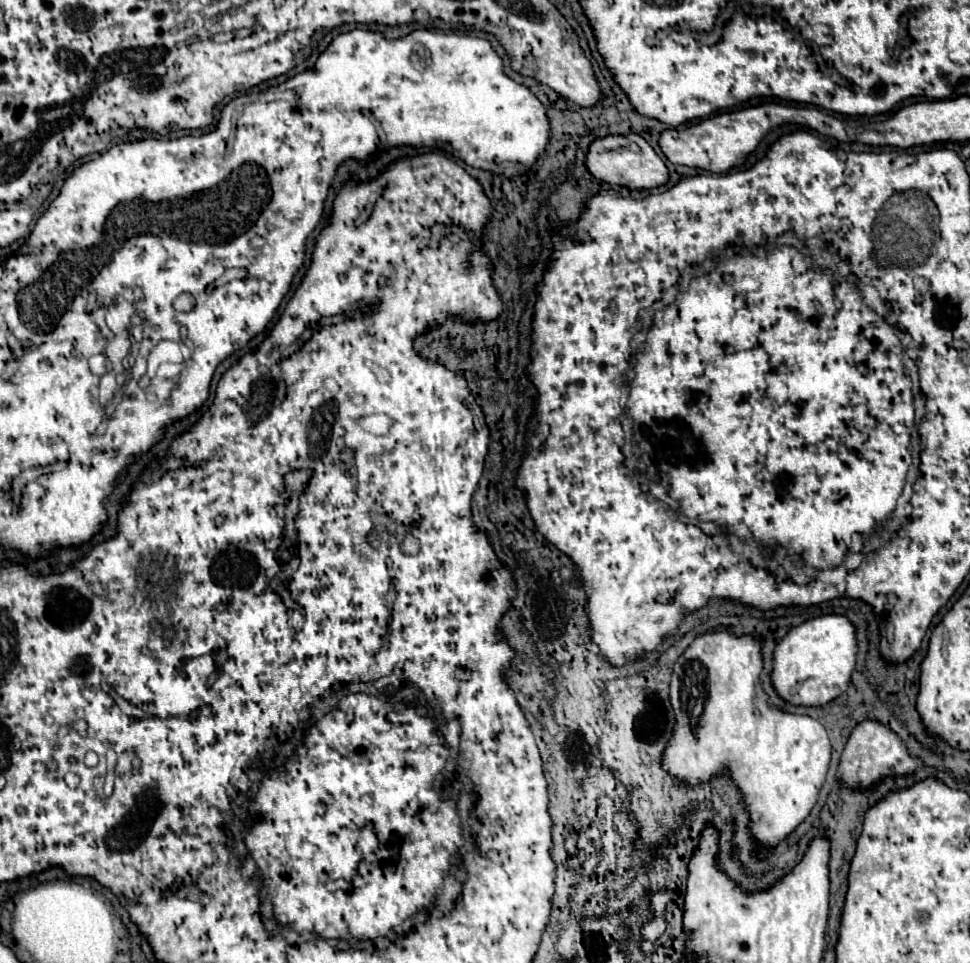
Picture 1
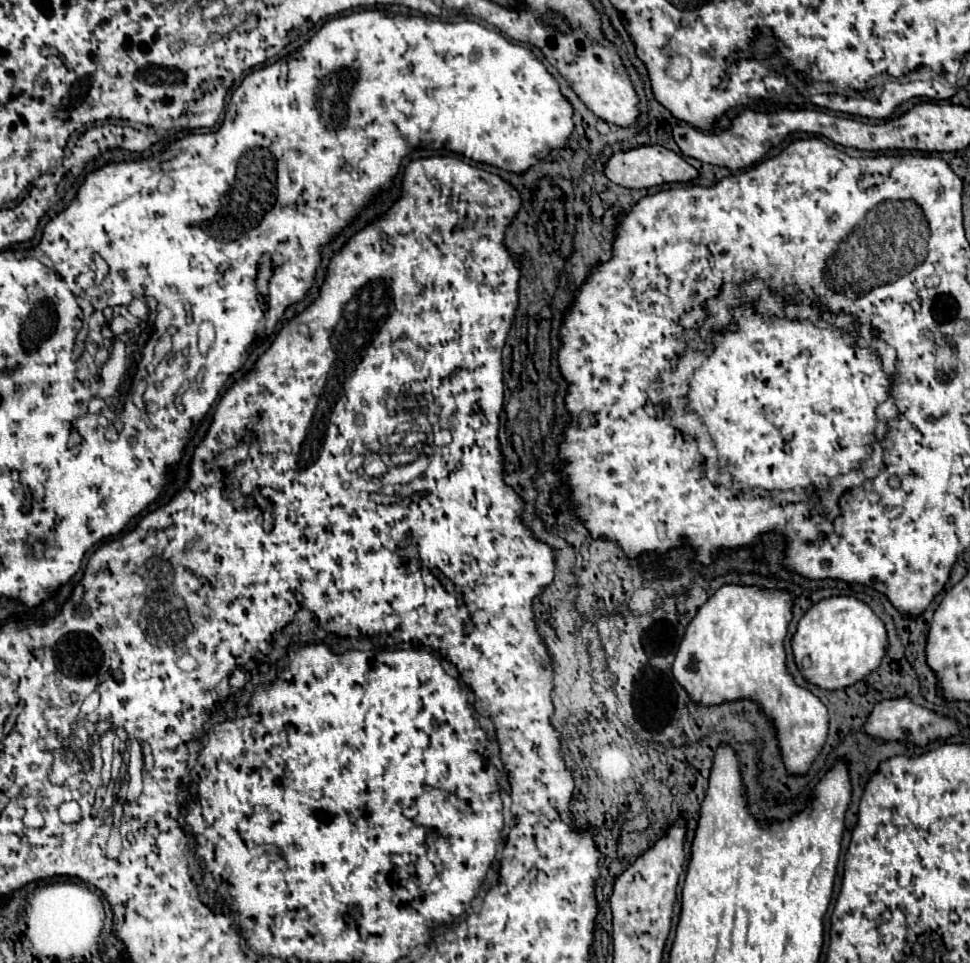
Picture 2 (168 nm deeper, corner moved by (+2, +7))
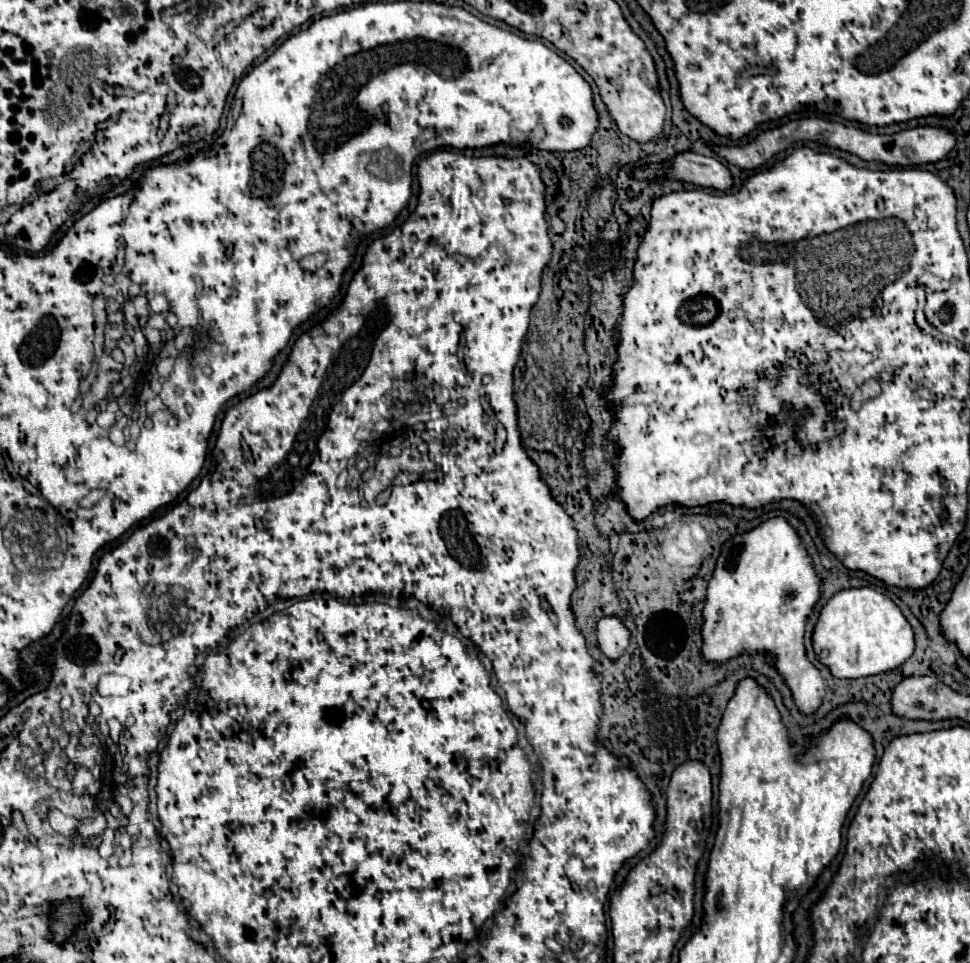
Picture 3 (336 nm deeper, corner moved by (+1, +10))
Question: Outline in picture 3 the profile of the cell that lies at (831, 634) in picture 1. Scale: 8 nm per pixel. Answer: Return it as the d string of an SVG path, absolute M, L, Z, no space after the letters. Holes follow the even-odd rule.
M849 588L837 592L821 610L813 630L817 658L837 678L861 678L893 670L915 652L915 632L901 608L873 588Z

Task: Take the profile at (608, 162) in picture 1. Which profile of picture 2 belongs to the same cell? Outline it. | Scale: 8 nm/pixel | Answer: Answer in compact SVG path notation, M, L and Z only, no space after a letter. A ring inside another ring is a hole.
M640 145L634 149L626 149L626 151L616 151L612 153L612 157L608 159L606 167L604 167L604 175L628 189L648 189L654 185L662 185L662 183L678 183L678 181L690 181L698 175L698 171L694 167L690 167L680 155L676 155L674 151L664 149L662 145Z

